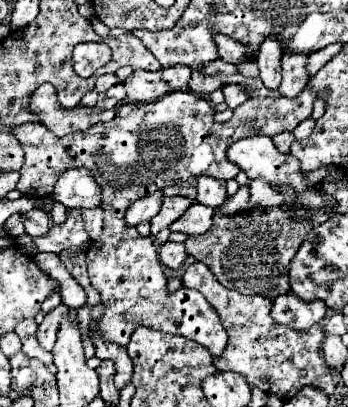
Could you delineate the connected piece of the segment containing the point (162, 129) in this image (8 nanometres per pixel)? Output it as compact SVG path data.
M304 89L298 97L294 99L248 99L244 105L234 109L234 115L226 123L216 123L210 119L210 101L204 99L198 93L192 91L174 91L172 95L164 95L164 99L158 99L156 103L140 103L140 105L122 105L118 107L118 113L112 121L108 123L96 123L86 131L76 131L66 137L56 137L52 135L42 123L26 123L16 127L16 139L20 141L24 149L25 160L22 169L19 171L20 179L16 189L32 199L48 197L56 185L56 179L74 167L86 167L94 175L96 183L102 187L102 197L104 197L104 225L102 225L102 235L90 243L90 249L86 251L86 265L88 265L88 277L92 287L100 293L102 297L102 317L94 325L96 331L100 331L102 341L116 343L120 347L126 347L130 341L130 335L136 327L150 327L158 329L164 333L174 333L174 335L184 335L202 347L206 347L212 357L222 357L228 337L224 333L224 327L220 325L220 319L212 305L198 293L188 287L182 287L174 293L169 293L166 289L166 277L162 271L162 263L158 259L158 251L152 243L150 237L142 237L136 229L128 227L124 223L124 213L126 209L150 195L160 191L166 185L174 185L178 181L186 181L188 177L200 177L200 175L210 175L216 179L234 179L240 173L240 167L230 163L226 157L226 149L236 143L242 137L250 135L268 135L276 137L284 131L292 131L300 121L308 119L312 115L312 103L316 95L312 91Z

